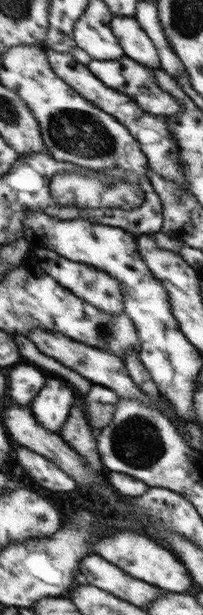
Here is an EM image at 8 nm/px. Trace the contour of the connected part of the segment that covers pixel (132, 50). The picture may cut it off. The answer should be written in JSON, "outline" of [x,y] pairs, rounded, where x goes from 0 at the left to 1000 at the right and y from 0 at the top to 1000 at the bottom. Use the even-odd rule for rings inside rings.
{"outline":[[[557,28],[542,41],[557,55],[586,62],[586,73],[616,91],[744,112],[783,111],[788,94],[773,89],[773,78],[665,28]]]}

